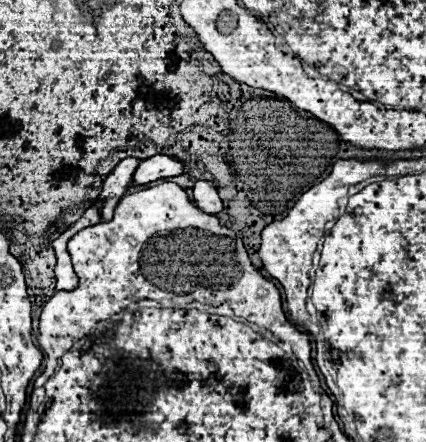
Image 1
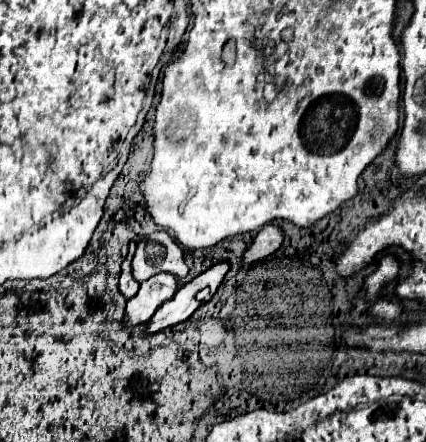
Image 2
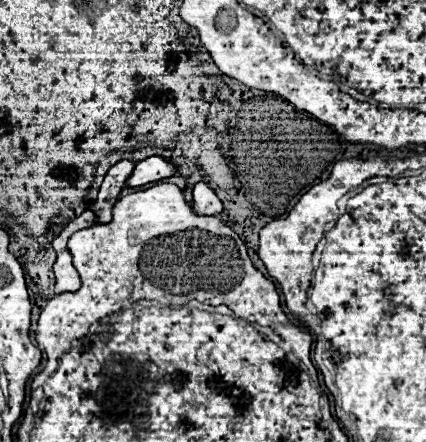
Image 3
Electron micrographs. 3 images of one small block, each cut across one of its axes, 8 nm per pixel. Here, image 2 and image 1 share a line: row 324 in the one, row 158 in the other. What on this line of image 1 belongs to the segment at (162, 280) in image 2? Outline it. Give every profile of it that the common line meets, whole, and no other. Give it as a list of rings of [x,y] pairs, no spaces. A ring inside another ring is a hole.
[[[124,158],[106,176],[106,180],[102,184],[102,192],[98,196],[98,200],[102,202],[102,214],[100,214],[102,222],[108,222],[112,218],[112,212],[116,208],[116,202],[132,186],[130,180],[132,180],[132,174],[134,174],[134,170],[136,170],[138,164],[140,164],[140,160],[136,160],[136,158]]]

